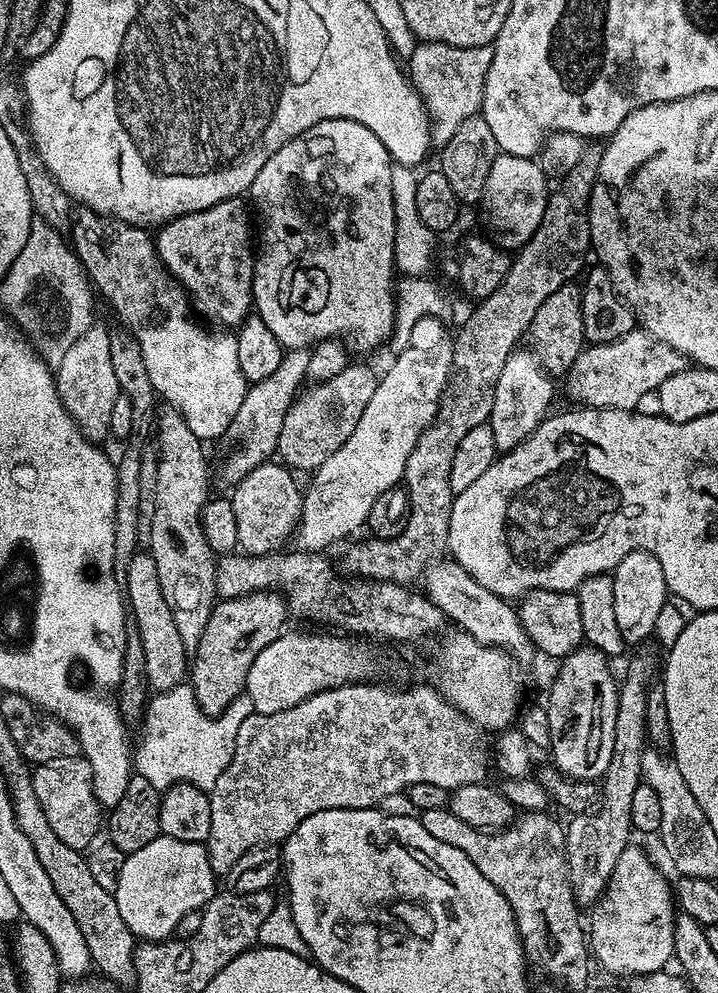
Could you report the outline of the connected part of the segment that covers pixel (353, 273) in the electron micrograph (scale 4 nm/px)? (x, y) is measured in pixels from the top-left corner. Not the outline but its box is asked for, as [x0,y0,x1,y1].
[250,120,396,352]

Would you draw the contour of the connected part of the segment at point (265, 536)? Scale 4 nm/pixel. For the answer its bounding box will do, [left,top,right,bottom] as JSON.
[230,462,304,556]

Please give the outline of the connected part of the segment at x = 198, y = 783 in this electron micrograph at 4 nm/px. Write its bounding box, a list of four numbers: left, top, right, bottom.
[134,682,252,790]

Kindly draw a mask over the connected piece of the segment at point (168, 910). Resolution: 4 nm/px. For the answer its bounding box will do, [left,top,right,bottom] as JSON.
[115,834,218,942]

